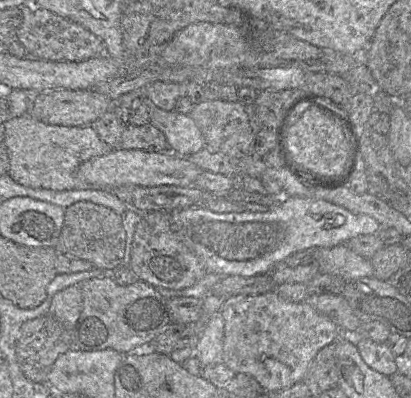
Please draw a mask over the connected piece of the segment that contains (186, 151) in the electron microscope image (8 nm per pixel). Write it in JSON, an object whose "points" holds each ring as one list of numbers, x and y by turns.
{"points":[[148,97,150,123,159,129,170,145,170,151,180,156,189,156,204,148,204,140,190,115,157,107]]}

